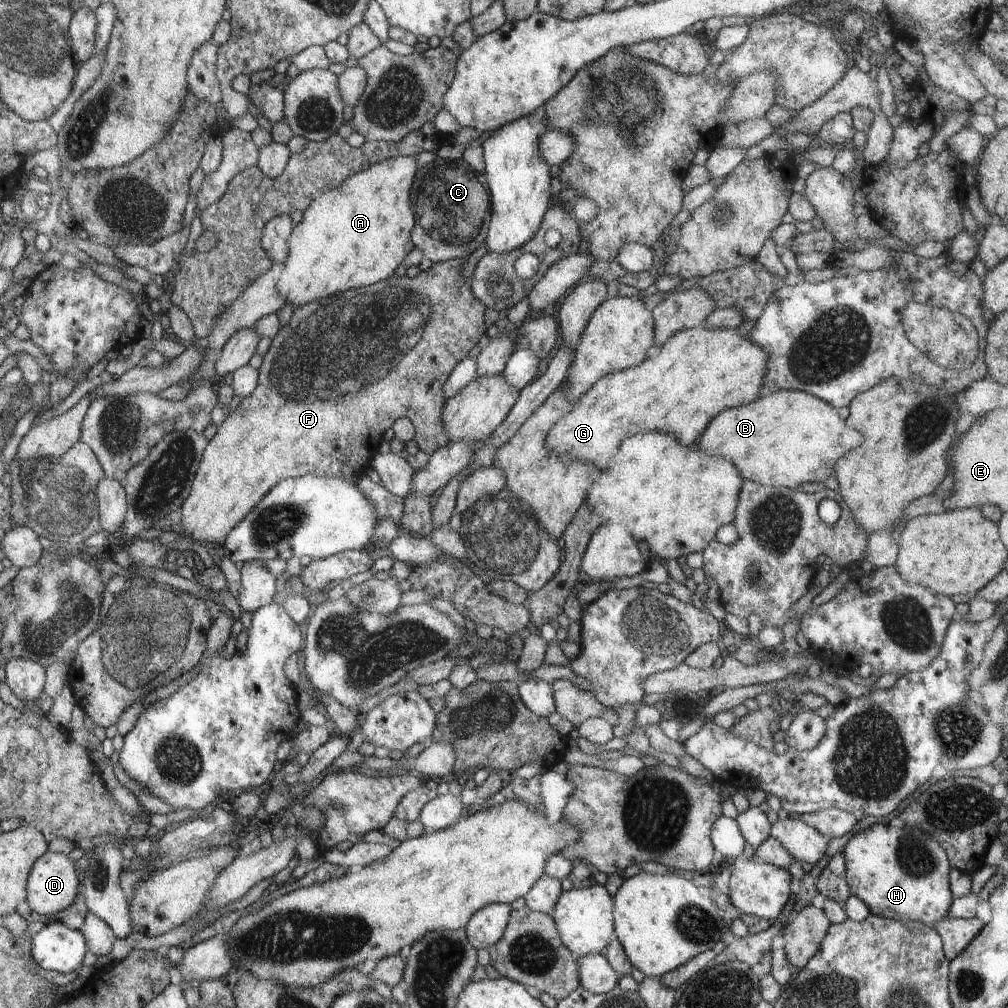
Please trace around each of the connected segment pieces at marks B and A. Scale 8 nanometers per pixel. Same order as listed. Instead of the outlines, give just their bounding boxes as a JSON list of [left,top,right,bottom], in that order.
[[697,390,863,489],[278,156,420,309]]

